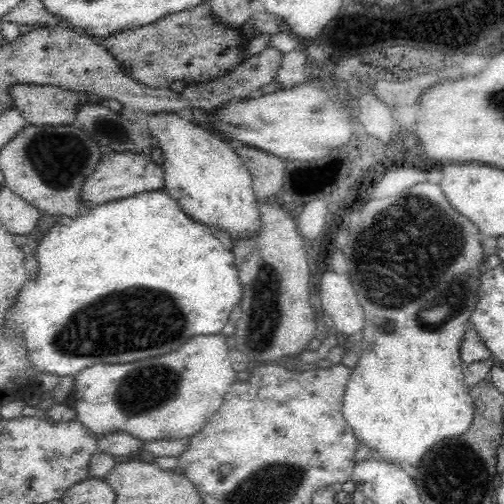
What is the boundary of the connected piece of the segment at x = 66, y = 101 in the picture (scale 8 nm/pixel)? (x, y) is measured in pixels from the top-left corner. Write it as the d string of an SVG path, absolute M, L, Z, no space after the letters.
M16 82L8 86L14 108L30 124L66 125L72 124L76 118L75 106L80 101L100 101L97 96L72 93L51 85L23 84Z

